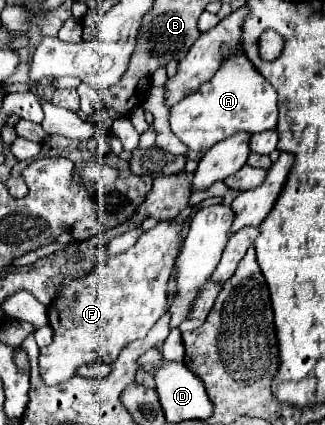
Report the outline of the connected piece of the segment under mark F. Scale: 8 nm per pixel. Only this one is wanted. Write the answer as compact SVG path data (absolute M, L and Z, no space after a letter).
M185 218L181 222L175 222L175 220L159 222L155 228L143 232L127 252L109 258L105 264L99 264L83 278L63 284L57 300L47 310L49 326L53 328L53 342L39 350L41 352L39 374L45 384L53 386L71 378L81 364L91 364L91 362L113 364L129 342L147 336L147 332L155 326L161 314L167 312L167 282L175 264L175 256L183 242L181 232L189 224L191 224L191 218Z

